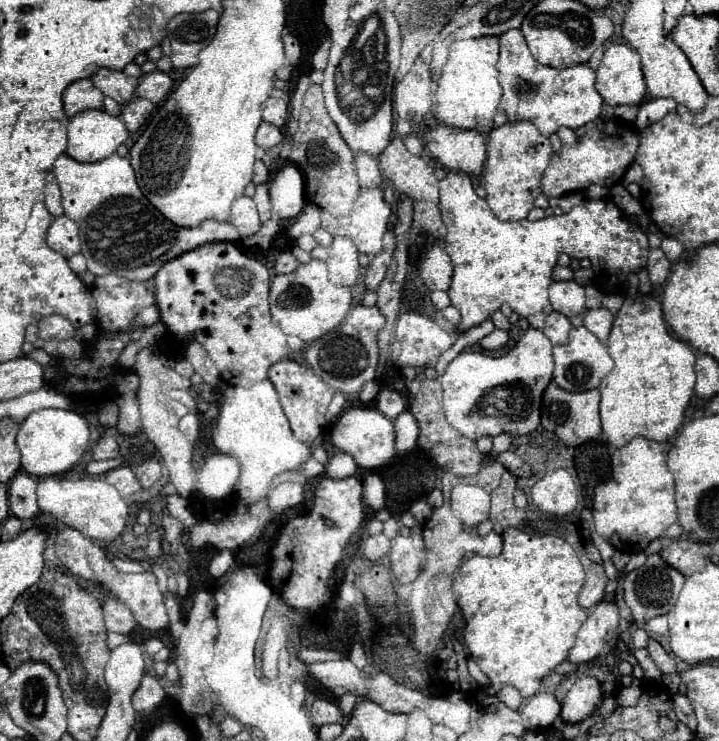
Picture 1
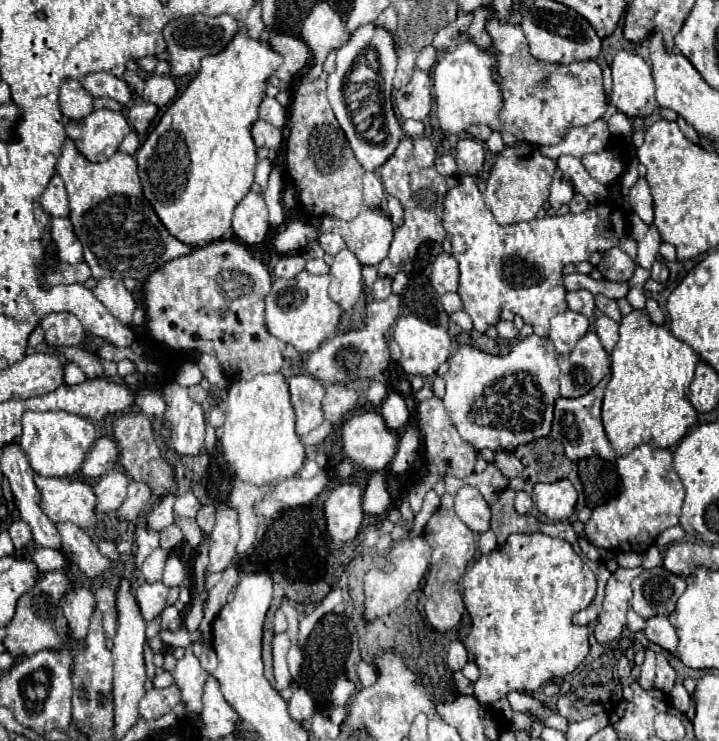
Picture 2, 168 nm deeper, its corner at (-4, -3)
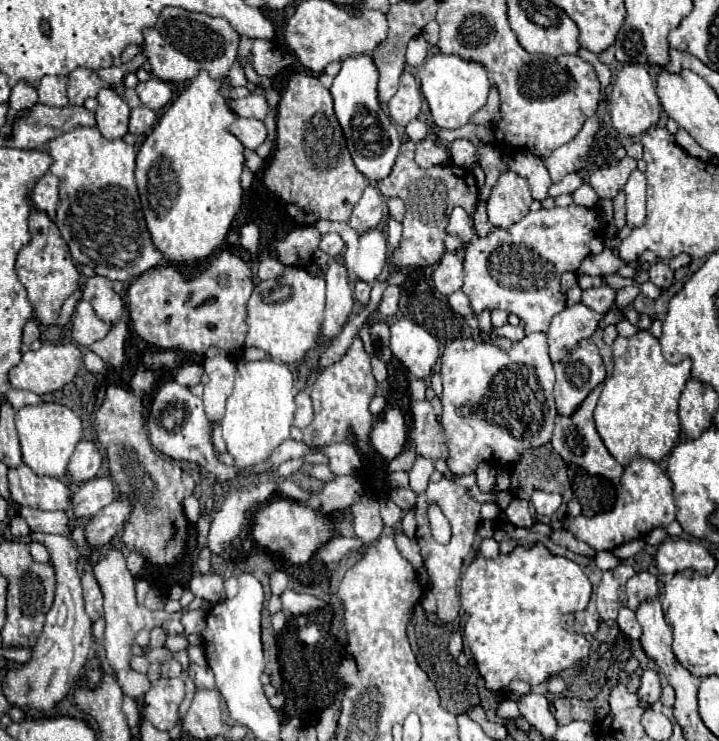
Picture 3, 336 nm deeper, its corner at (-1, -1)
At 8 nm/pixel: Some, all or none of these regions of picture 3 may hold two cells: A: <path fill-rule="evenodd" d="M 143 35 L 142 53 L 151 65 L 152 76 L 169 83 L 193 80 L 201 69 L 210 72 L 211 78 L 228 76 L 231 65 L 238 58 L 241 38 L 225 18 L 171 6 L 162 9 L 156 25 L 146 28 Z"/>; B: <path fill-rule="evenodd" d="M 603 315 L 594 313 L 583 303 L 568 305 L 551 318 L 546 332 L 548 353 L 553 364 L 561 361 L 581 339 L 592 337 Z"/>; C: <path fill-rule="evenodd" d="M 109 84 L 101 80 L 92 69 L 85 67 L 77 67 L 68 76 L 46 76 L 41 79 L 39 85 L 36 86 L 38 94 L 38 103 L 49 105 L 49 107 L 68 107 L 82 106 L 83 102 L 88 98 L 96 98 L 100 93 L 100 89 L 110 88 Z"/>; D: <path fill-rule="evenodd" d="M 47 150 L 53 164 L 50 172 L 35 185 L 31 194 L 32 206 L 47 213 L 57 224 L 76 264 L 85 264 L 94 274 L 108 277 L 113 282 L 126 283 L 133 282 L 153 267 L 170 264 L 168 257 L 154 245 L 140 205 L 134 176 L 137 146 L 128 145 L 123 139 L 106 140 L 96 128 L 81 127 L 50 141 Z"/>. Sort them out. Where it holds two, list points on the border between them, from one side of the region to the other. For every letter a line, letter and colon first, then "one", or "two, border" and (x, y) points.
A: one
B: one
C: two, border (68, 76), (67, 95), (70, 105)
D: two, border (49, 172), (52, 172), (58, 178), (59, 200), (55, 221)

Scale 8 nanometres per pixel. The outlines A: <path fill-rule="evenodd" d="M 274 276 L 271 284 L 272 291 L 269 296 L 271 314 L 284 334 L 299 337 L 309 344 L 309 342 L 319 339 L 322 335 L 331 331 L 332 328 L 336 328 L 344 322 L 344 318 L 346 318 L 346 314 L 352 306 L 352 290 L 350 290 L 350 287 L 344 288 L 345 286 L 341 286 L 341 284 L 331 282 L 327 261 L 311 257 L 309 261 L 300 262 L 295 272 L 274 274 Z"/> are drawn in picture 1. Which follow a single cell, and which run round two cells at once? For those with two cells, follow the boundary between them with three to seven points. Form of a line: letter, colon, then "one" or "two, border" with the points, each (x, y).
A: one

